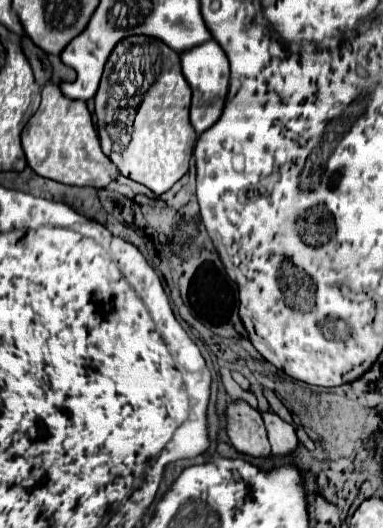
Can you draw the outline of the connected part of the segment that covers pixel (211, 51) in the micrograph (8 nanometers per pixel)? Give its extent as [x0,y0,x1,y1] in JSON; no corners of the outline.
[181,40,229,134]

